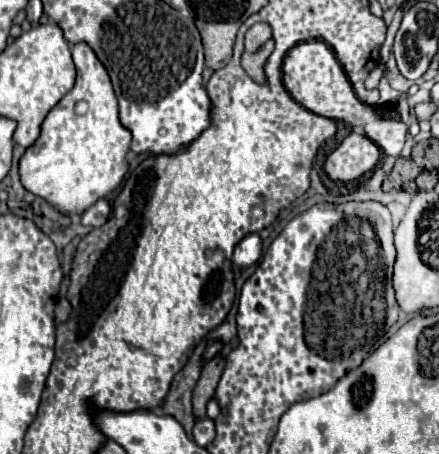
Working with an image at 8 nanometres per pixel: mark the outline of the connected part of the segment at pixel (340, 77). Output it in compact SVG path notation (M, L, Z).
M313 40L297 44L283 62L283 84L289 90L289 94L307 110L361 128L363 134L381 148L383 156L397 156L401 152L405 144L407 126L401 120L385 118L375 106L369 106L355 96L341 64L337 62L333 50L325 42Z

